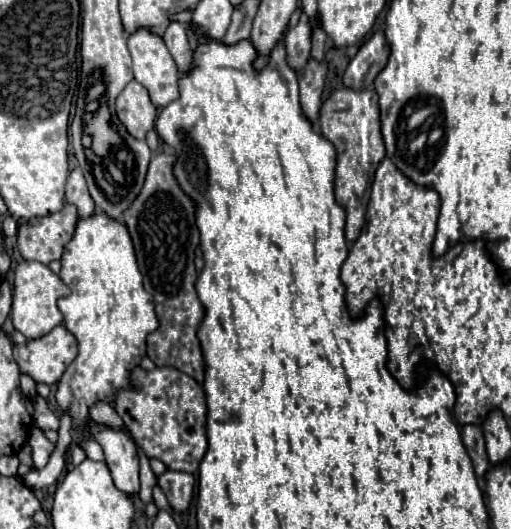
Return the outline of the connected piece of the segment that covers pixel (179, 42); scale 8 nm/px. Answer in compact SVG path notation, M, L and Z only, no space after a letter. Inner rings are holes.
M179 21L171 23L167 27L165 35L163 35L163 41L165 41L171 57L175 59L181 75L187 75L187 71L191 71L191 55L193 55L193 49L187 43L185 27Z

